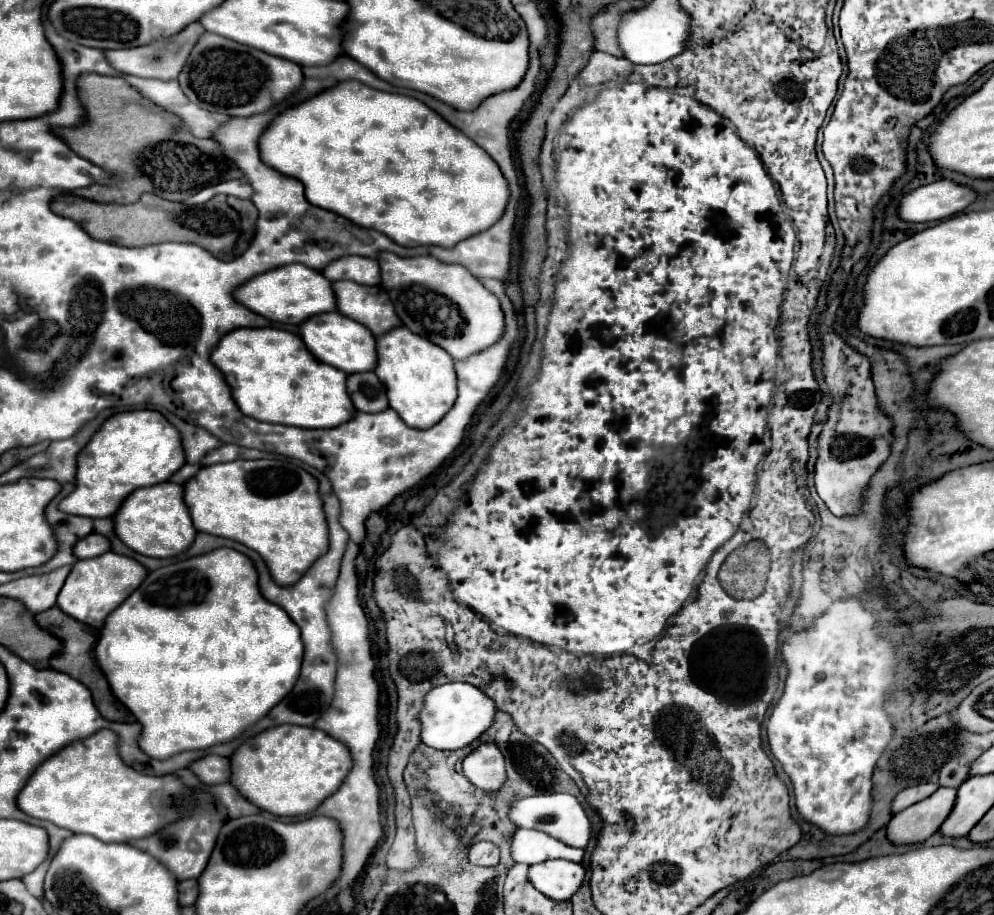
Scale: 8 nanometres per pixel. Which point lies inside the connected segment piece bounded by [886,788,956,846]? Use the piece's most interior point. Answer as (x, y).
(918, 822)

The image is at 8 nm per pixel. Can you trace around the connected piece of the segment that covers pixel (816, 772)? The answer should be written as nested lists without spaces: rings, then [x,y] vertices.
[[[848,600],[834,602],[810,630],[788,638],[782,648],[788,666],[786,690],[768,722],[770,750],[794,784],[800,816],[826,834],[850,834],[868,824],[872,808],[872,770],[892,736],[892,722],[888,722],[888,714],[884,714],[882,708],[884,690],[888,690],[888,682],[892,682],[890,650],[884,642],[876,642],[874,646],[874,632],[862,630],[862,608],[852,606]]]

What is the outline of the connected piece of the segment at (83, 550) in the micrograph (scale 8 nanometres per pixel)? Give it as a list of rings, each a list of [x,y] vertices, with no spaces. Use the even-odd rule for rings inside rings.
[[[92,532],[92,534],[88,534],[88,538],[82,538],[80,542],[76,542],[74,556],[78,560],[82,560],[82,558],[96,558],[96,556],[108,552],[108,550],[110,550],[110,542],[104,536]]]

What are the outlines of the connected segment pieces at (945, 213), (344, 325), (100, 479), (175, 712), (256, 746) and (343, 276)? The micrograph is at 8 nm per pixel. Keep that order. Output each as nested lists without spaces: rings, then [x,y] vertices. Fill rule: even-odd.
[[[936,180],[904,194],[898,204],[898,218],[904,222],[936,222],[962,212],[974,200],[974,190],[950,180]]]
[[[324,312],[304,320],[298,326],[298,334],[304,340],[306,348],[324,364],[336,366],[338,370],[352,374],[356,370],[374,370],[376,366],[376,338],[366,326],[356,324],[356,320],[340,312]]]
[[[130,410],[112,414],[78,452],[76,488],[58,504],[58,508],[76,516],[112,518],[130,492],[168,480],[184,462],[180,434],[160,412]]]
[[[216,548],[208,554],[200,554],[200,556],[180,560],[176,564],[168,564],[168,566],[148,572],[148,576],[142,580],[140,588],[136,588],[116,610],[112,610],[108,614],[100,632],[102,634],[94,648],[98,666],[102,668],[114,696],[142,724],[142,732],[138,738],[140,750],[156,760],[166,760],[184,750],[204,750],[214,744],[222,744],[222,742],[228,742],[228,740],[240,736],[248,726],[252,726],[262,716],[266,716],[268,710],[272,706],[276,706],[276,702],[280,702],[280,698],[284,698],[292,690],[292,682],[296,682],[296,674],[300,674],[300,658],[304,654],[304,646],[300,640],[300,628],[288,618],[288,614],[284,614],[284,610],[280,610],[280,606],[264,602],[264,598],[260,598],[260,590],[256,590],[256,570],[254,570],[250,558],[232,548]]]
[[[272,726],[240,744],[228,758],[232,768],[232,786],[274,816],[302,816],[312,812],[318,802],[334,794],[344,782],[344,774],[352,768],[352,756],[342,742],[336,742],[318,728],[304,726]]]
[[[342,256],[340,260],[332,260],[322,274],[334,282],[334,280],[354,280],[358,284],[374,286],[380,284],[380,268],[378,262],[364,256]]]

